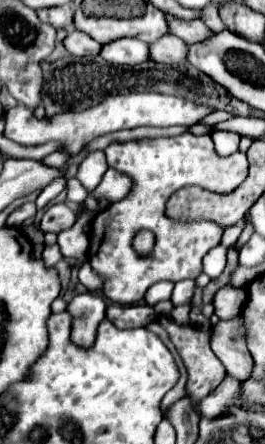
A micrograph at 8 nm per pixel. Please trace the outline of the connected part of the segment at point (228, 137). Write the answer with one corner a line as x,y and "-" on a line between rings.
212,131
212,141
214,141
214,151
220,157
224,157
224,155
232,155
238,151
240,135
232,131

